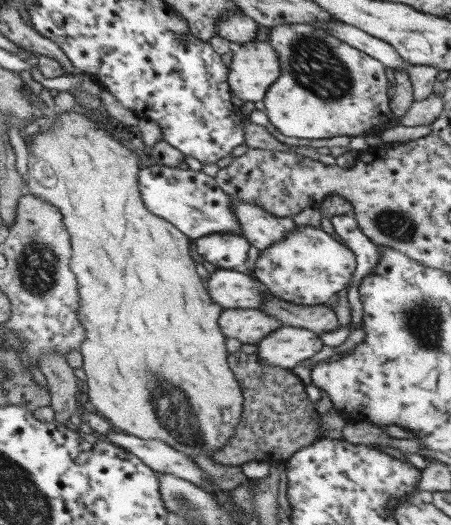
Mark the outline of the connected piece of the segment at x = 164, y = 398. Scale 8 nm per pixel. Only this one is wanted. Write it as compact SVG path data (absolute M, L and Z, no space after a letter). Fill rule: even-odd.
M73 109L70 112L60 112L56 114L56 119L46 123L44 127L39 127L36 132L31 133L27 139L28 150L28 173L26 174L27 191L38 196L40 199L47 201L47 204L53 204L59 208L67 232L69 233L72 244L72 255L70 267L75 273L78 282L78 291L80 294L80 307L78 312L79 320L86 330L86 339L81 344L83 357L82 368L88 378L88 397L91 405L97 411L103 413L108 422L115 429L121 429L123 432L142 438L143 440L162 440L176 448L185 456L191 459L197 459L199 455L211 456L216 450L223 448L231 437L235 434L239 423L242 422L244 396L242 395L239 383L230 369L228 353L225 348L226 336L222 334L218 325L220 312L214 307L211 297L209 296L206 285L201 281L201 277L195 271L196 263L190 255L190 239L183 234L173 224L163 220L161 217L152 214L141 200L140 190L138 187L137 154L129 150L125 142L115 140L111 132L107 131L105 125L89 119L84 114L77 113ZM157 404L169 406L169 420L161 422L159 418L163 414L157 414Z

